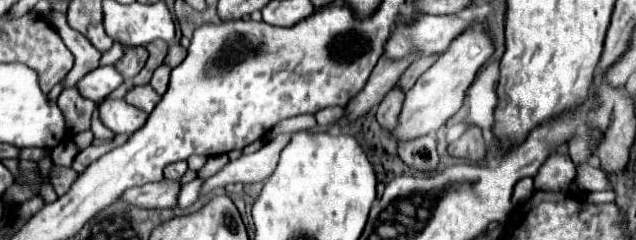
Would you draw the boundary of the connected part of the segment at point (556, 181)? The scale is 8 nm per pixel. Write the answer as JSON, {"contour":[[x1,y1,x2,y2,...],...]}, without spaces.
{"contour":[[553,153,537,171,535,189,567,191,575,179,575,165,567,153]]}

